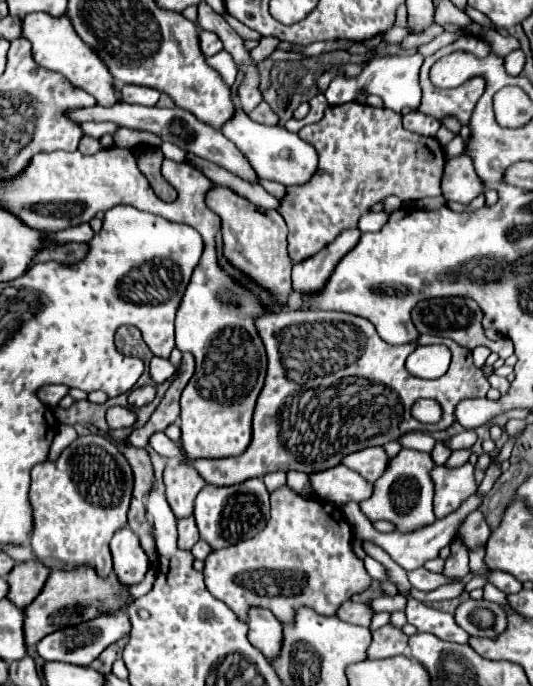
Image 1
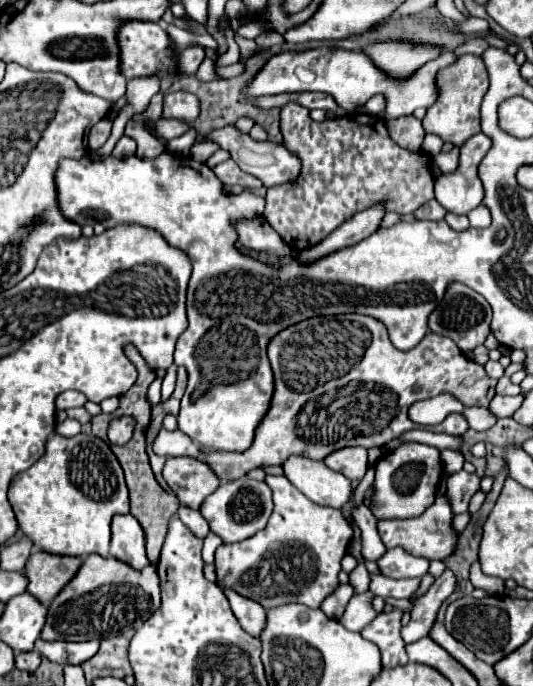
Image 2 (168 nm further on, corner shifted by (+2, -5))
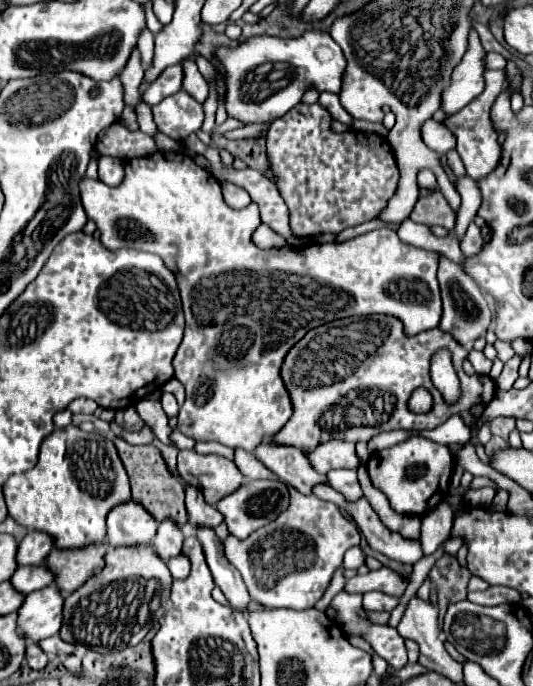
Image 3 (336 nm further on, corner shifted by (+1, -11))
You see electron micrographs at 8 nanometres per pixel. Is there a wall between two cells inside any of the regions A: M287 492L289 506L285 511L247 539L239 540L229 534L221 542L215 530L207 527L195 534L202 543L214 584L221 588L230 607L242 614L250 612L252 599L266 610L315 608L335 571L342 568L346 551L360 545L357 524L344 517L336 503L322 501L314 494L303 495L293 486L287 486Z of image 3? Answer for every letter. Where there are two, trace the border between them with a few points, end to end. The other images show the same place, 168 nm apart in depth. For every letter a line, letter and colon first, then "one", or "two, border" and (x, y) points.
A: two, border (222, 541), (224, 557), (238, 572), (246, 591), (252, 598)

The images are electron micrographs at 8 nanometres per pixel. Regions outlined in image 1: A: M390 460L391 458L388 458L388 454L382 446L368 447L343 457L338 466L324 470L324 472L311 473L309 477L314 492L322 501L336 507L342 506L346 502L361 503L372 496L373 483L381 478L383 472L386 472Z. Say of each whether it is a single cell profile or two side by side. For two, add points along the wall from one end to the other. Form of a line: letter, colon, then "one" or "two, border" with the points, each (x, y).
A: two, border (341, 463), (355, 470), (372, 483)

